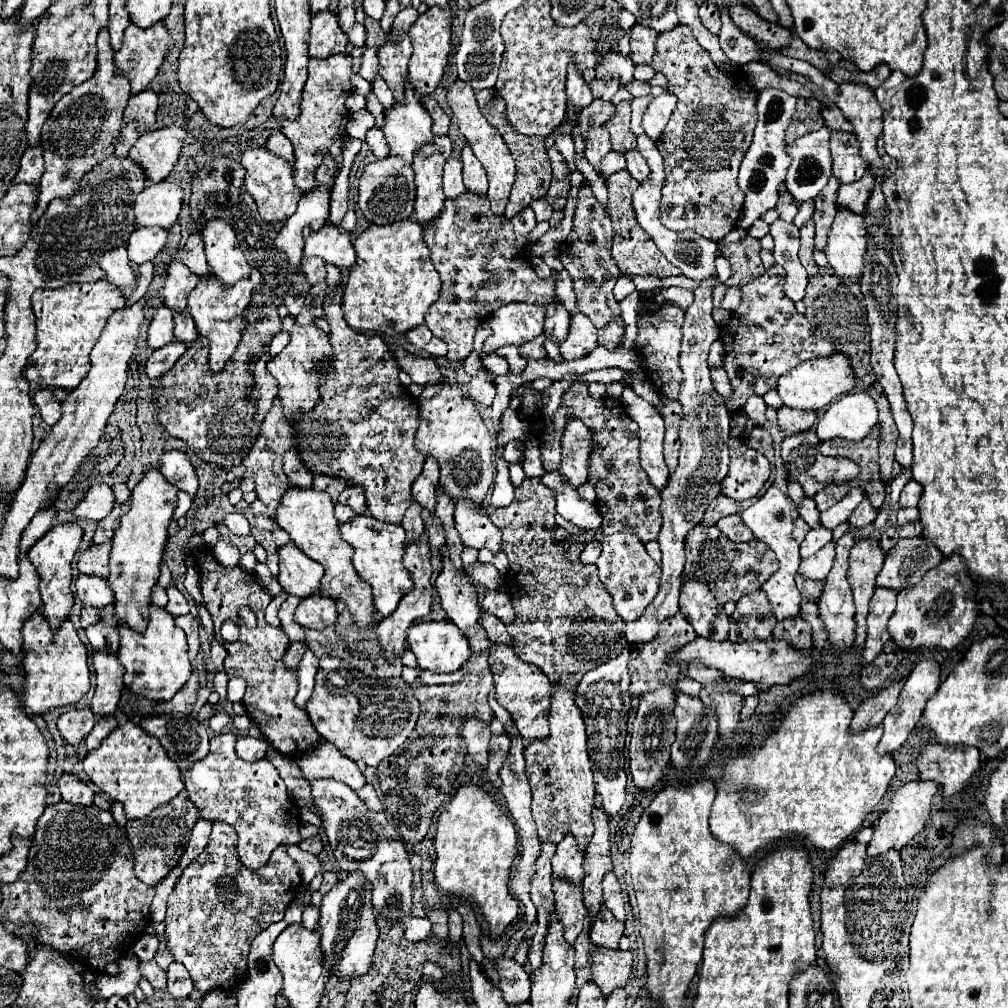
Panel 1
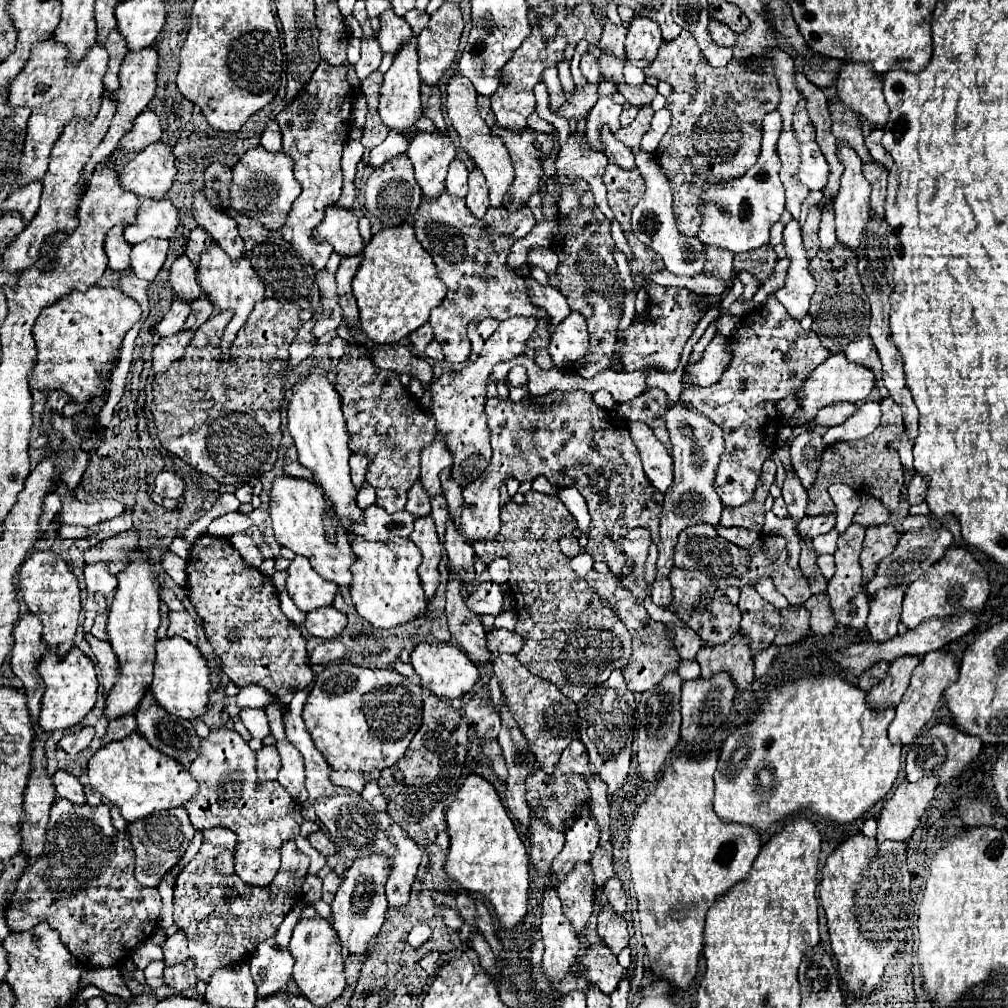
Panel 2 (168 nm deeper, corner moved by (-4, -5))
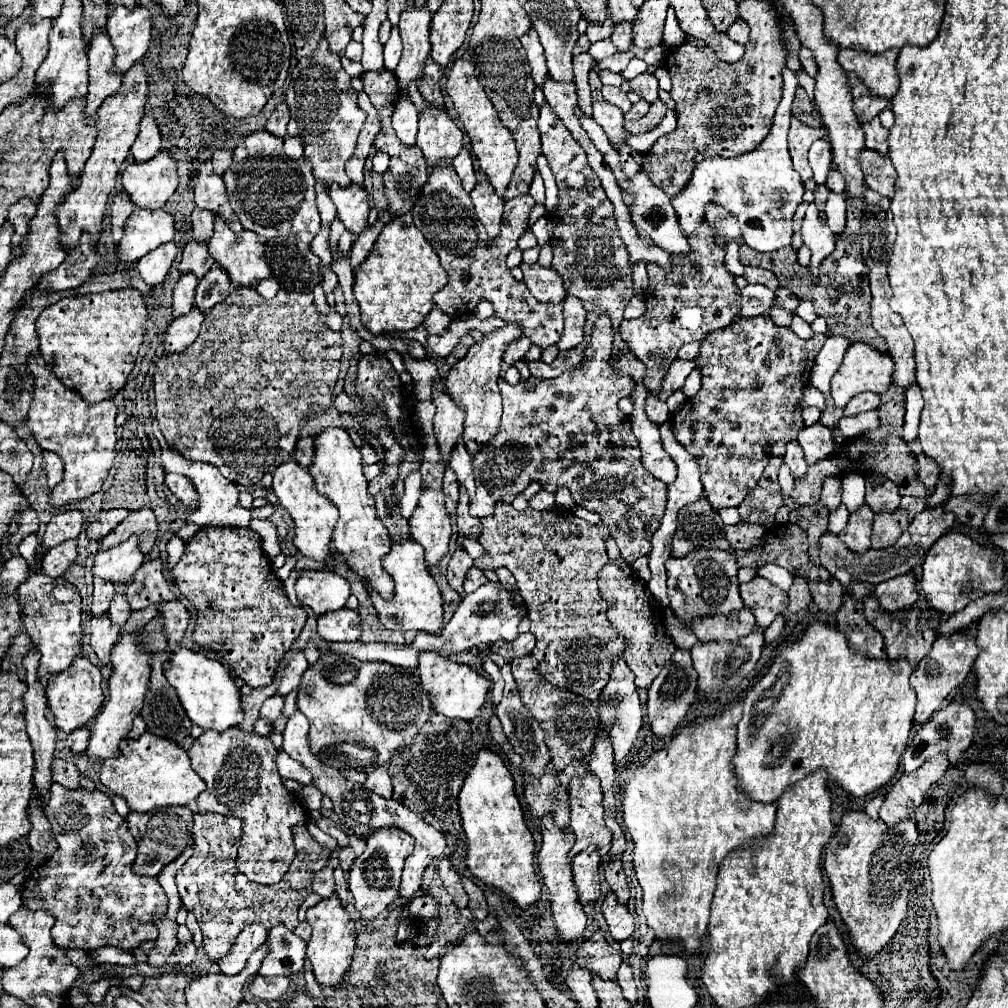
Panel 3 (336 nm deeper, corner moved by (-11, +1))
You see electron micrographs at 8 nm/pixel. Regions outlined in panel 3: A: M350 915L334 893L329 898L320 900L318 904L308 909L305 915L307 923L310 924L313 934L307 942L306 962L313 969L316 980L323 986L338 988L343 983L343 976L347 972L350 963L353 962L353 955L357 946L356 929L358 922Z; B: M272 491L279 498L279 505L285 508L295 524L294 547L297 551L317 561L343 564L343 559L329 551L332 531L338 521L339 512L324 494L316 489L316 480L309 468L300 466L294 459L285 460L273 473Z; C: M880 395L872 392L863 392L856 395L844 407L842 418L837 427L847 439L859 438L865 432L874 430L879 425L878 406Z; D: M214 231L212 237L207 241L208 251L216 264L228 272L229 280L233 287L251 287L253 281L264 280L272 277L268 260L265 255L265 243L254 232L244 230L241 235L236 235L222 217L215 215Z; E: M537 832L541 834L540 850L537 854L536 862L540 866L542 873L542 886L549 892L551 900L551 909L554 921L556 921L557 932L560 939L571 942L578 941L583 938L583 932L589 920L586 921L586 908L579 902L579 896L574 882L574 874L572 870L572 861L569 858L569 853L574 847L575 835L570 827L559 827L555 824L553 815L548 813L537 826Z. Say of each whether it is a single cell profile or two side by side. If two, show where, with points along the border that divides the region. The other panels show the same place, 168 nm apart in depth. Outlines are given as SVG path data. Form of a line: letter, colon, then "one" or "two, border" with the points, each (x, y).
A: one
B: one
C: two, border (875, 409), (869, 409), (852, 415), (844, 415)
D: one
E: one

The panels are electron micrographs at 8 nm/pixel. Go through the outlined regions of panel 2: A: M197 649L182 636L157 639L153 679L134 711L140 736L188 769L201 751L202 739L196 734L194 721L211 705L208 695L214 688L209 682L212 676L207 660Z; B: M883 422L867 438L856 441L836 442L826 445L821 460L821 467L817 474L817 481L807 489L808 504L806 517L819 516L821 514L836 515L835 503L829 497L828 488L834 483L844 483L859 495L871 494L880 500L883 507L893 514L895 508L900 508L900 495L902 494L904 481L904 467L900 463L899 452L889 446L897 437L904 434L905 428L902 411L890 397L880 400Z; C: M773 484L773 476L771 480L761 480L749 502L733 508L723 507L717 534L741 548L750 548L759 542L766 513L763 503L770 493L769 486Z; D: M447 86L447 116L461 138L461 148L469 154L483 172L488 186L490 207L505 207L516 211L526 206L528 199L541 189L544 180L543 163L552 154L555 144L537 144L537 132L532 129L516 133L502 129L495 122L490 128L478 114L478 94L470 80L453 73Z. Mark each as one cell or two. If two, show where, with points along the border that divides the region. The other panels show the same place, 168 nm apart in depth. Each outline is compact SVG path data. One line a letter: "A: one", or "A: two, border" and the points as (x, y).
A: two, border (148, 693), (159, 705), (171, 713), (193, 721)
B: one
C: two, border (719, 525), (749, 527), (759, 533)
D: two, border (492, 128), (491, 130), (506, 148), (514, 170), (514, 179), (504, 193), (502, 206)

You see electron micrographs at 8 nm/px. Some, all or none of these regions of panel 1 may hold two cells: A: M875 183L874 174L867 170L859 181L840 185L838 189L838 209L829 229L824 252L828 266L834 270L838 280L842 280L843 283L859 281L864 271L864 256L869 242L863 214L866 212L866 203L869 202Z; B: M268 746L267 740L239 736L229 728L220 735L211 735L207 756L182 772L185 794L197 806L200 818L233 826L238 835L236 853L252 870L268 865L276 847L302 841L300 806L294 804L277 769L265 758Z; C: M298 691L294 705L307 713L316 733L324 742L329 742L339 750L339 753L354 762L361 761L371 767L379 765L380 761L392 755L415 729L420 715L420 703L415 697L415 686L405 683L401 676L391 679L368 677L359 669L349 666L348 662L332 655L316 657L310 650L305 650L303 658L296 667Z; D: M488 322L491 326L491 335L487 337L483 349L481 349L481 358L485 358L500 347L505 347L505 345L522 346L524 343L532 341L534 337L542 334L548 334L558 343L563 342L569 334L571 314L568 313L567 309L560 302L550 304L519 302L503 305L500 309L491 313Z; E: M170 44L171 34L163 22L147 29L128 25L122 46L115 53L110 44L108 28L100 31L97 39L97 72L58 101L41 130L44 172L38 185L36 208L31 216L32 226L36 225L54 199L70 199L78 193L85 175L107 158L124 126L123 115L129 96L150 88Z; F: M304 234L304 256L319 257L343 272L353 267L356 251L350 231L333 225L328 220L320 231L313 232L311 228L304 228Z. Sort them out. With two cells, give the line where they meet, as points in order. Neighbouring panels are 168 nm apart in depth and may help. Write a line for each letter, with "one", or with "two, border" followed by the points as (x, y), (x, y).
A: two, border (838, 206), (848, 207), (862, 215)
B: two, border (238, 735), (235, 742), (235, 752), (239, 757), (248, 762), (264, 758)
C: two, border (318, 658), (312, 692), (305, 706), (306, 711)
D: two, border (546, 304), (543, 317), (544, 333)
E: two, border (115, 53), (112, 56), (114, 65), (116, 70), (128, 81), (130, 95)
F: one

